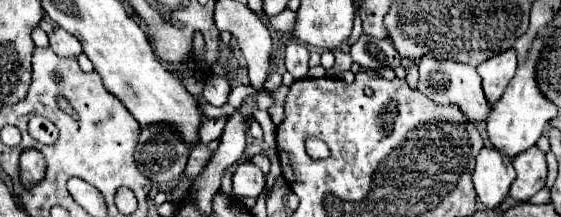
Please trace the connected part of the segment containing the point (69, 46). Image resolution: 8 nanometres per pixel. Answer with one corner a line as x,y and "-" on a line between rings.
54,28
50,34
50,48
58,54
58,56
78,56
82,52
80,42
68,34
64,28

